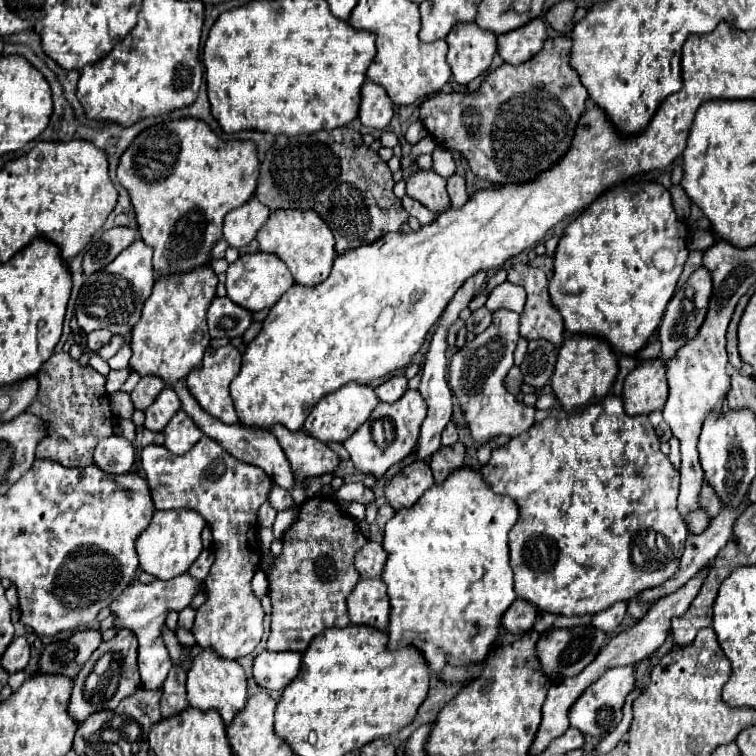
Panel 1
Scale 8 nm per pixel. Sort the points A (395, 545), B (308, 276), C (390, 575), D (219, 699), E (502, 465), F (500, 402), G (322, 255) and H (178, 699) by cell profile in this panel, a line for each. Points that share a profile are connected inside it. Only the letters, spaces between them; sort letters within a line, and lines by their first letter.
A C
B G
D
E
F
H

